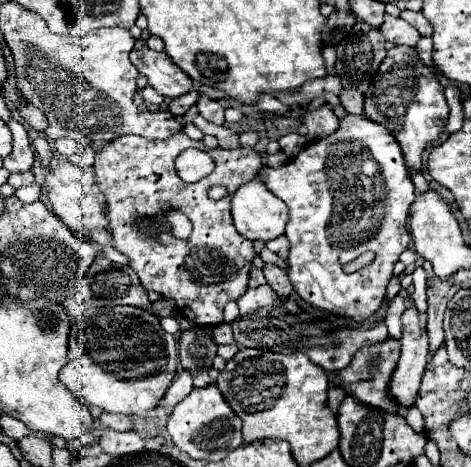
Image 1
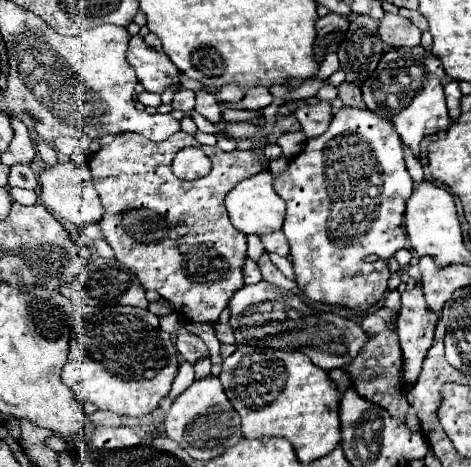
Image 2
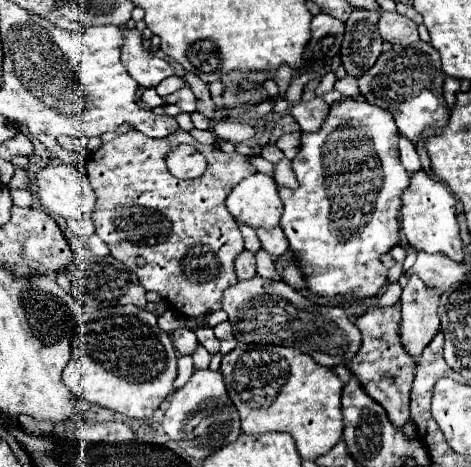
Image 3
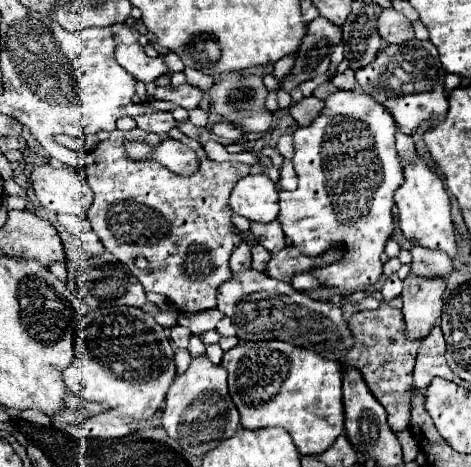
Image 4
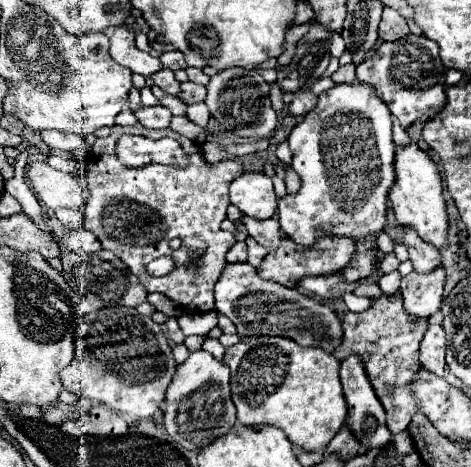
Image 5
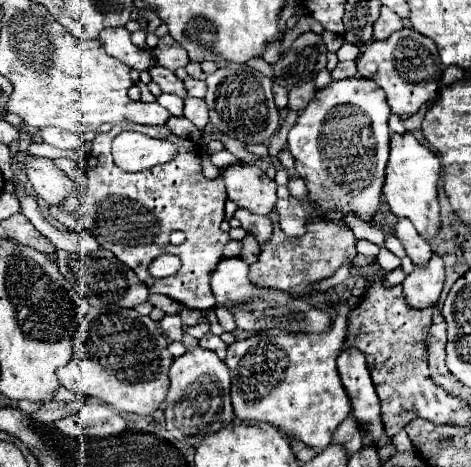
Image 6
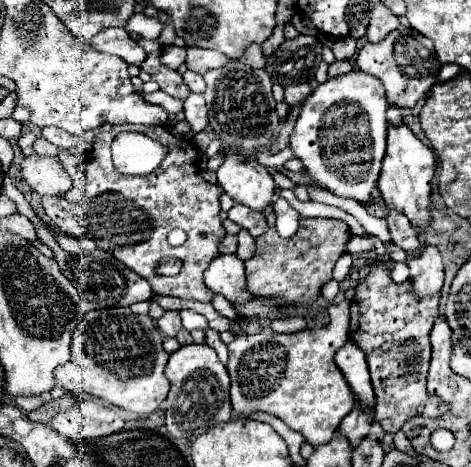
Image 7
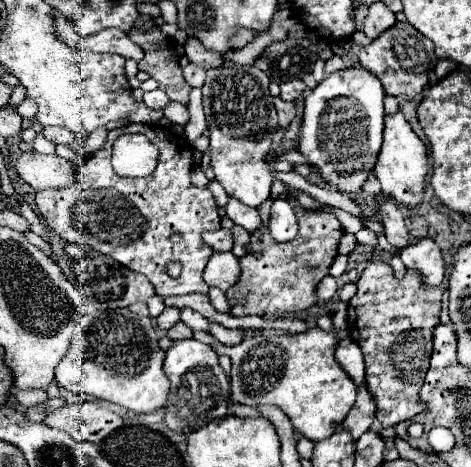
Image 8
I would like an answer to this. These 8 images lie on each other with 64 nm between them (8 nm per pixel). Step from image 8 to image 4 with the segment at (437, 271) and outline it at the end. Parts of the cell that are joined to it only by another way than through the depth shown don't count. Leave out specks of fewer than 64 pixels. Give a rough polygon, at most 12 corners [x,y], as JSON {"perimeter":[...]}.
{"perimeter":[[404,278],[408,338],[442,314],[444,278]]}

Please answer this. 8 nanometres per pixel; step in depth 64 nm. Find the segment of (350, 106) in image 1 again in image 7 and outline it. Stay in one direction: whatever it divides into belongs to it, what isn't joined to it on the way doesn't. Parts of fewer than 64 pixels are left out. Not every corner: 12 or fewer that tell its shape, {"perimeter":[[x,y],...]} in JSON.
{"perimeter":[[336,60],[328,66],[328,76],[352,70],[348,60]]}

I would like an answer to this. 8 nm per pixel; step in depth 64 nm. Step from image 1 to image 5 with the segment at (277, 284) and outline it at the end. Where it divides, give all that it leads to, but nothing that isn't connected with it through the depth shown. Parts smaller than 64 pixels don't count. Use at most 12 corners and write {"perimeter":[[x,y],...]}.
{"perimeter":[[252,236],[246,238],[248,264],[254,268],[268,252]]}

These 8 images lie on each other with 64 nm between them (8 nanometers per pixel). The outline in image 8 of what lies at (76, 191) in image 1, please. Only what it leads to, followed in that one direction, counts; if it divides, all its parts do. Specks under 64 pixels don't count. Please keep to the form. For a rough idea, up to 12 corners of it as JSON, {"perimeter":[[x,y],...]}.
{"perimeter":[[22,152],[16,170],[34,190],[64,188],[74,166],[58,154]]}

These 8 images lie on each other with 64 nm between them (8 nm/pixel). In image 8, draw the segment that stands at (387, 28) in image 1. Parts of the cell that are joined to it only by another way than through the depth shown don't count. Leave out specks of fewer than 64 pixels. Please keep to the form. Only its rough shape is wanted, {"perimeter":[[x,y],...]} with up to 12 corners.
{"perimeter":[[374,2],[364,20],[372,40],[396,22],[384,2]]}

